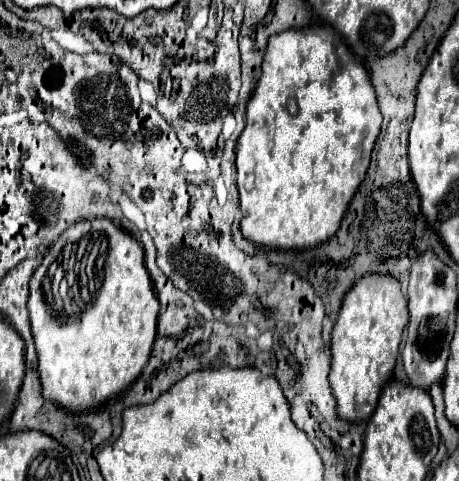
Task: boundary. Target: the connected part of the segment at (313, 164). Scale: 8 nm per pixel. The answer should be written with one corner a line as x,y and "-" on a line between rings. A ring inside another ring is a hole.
310,26
306,30
284,30
280,34
274,34
268,40
268,48
266,48
266,56
262,62
262,76
252,92
252,98
248,102
246,108
246,126
238,138
238,146
236,146
236,184
240,190
240,210
242,210
242,220
240,220
240,232
246,240
260,244
260,246
268,246
268,248
278,248
278,250
302,250
302,248
314,248
324,244
328,238
334,236
334,232
338,230
344,212
354,196
354,192
358,190
360,182
366,176
368,164
370,164
370,156
372,156
372,148
374,142
378,138
380,132
380,124
382,124
382,114
378,108
378,100
376,100
376,92
374,86
370,82
370,76
366,72
366,68
354,60
354,56
350,54
350,50
346,48
346,44
342,44
342,38
338,36
338,32
334,32
334,28
330,26
-
294,98
298,102
298,112
292,116
288,112
288,100

